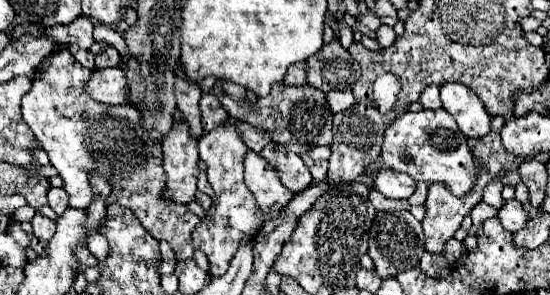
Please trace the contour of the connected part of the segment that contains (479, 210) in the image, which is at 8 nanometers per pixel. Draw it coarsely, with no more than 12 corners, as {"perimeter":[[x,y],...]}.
{"perimeter":[[484,202],[472,208],[470,234],[482,230],[482,222],[496,216],[496,208]]}

